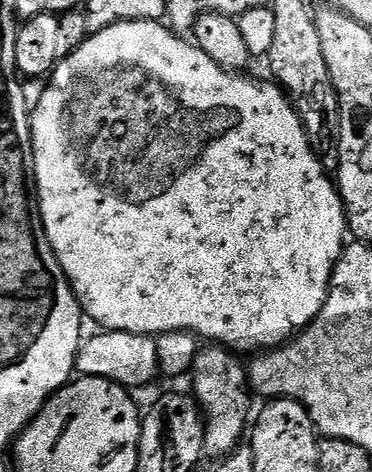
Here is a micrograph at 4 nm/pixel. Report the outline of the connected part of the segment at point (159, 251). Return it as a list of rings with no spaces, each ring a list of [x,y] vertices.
[[[120,21],[117,25],[111,25],[105,29],[97,29],[87,36],[73,53],[57,61],[56,68],[50,74],[50,82],[44,89],[44,94],[40,97],[40,102],[35,102],[30,113],[32,122],[32,168],[34,170],[34,188],[36,199],[40,207],[40,218],[44,224],[44,230],[48,236],[50,247],[62,267],[62,271],[67,275],[68,282],[72,285],[74,295],[80,301],[81,310],[88,313],[97,321],[101,330],[107,331],[117,329],[127,333],[146,333],[149,335],[159,335],[162,333],[195,333],[197,338],[208,343],[223,345],[224,348],[232,350],[237,355],[256,355],[261,351],[275,349],[302,332],[309,323],[322,311],[322,307],[328,298],[328,288],[334,275],[334,267],[338,259],[344,254],[346,238],[349,236],[348,216],[344,213],[344,204],[340,198],[339,188],[328,173],[324,170],[322,162],[316,158],[317,150],[310,140],[308,132],[300,121],[296,109],[292,106],[292,101],[288,94],[279,85],[271,80],[260,82],[252,77],[244,77],[243,72],[223,69],[206,51],[202,51],[200,46],[191,40],[183,41],[179,32],[173,31],[167,24],[160,21]]]

